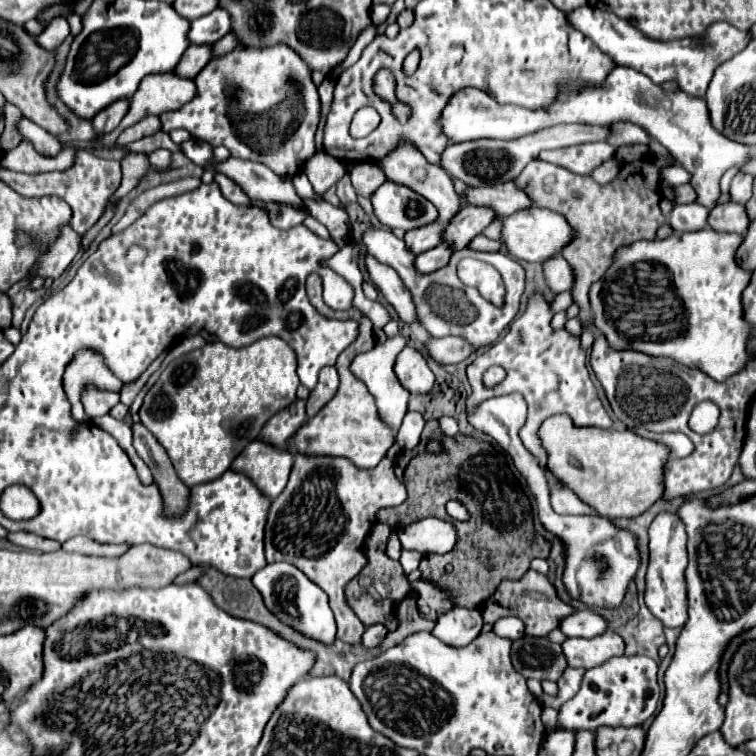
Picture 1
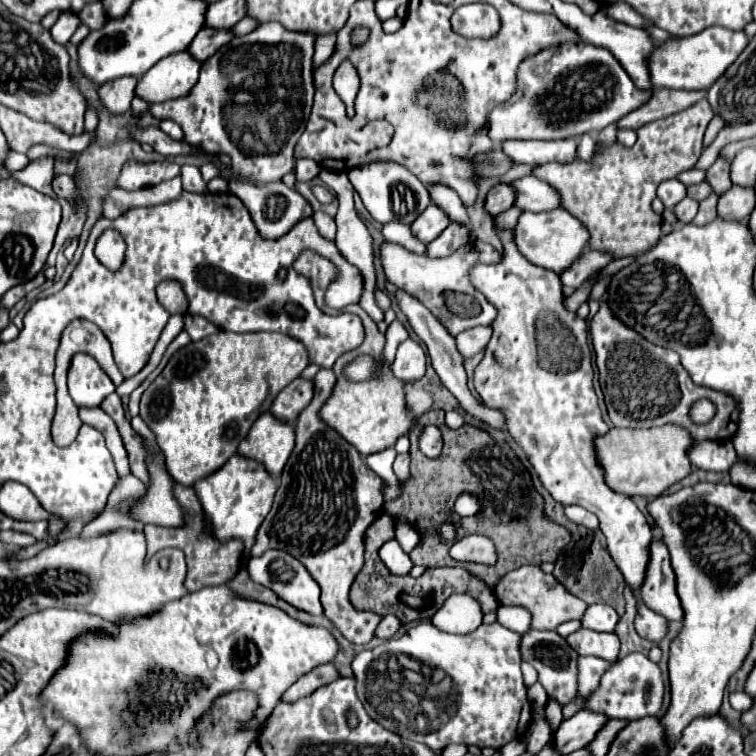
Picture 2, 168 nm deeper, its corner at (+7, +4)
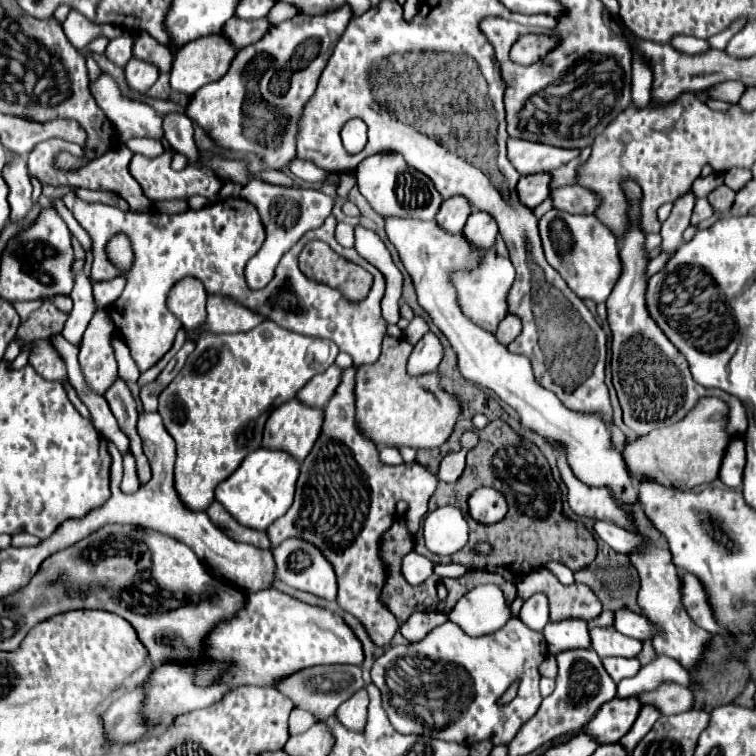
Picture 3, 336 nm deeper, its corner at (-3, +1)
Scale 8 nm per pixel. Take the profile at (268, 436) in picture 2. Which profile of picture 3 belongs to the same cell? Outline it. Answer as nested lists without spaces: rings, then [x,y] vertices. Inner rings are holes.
[[[291,399],[275,407],[265,423],[263,449],[289,453],[295,461],[303,461],[319,437],[323,423],[323,411],[301,405]]]

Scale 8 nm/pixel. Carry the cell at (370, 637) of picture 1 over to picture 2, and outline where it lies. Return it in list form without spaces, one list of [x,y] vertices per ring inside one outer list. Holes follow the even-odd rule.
[[[389,614],[389,616],[385,616],[385,618],[381,620],[381,624],[377,626],[375,636],[377,636],[377,638],[385,638],[385,640],[387,640],[387,638],[393,638],[401,626],[403,626],[401,620],[399,620],[397,616]]]

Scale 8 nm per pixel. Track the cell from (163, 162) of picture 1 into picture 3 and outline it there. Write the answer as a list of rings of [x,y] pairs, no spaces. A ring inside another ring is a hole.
[[[133,139],[129,143],[125,143],[133,153],[143,153],[147,157],[157,157],[159,153],[163,153],[163,145],[159,141],[151,141],[151,139]]]

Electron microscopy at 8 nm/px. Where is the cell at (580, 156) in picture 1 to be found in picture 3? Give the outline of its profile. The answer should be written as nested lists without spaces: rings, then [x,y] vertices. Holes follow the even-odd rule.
[[[509,137],[507,157],[521,175],[531,175],[531,173],[553,171],[569,163],[571,159],[579,157],[579,149],[561,149],[545,143],[533,143]]]

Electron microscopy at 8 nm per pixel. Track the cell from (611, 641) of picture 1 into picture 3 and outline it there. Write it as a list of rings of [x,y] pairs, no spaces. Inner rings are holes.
[[[613,627],[591,629],[591,647],[599,657],[635,657],[641,651],[641,641],[617,633]]]

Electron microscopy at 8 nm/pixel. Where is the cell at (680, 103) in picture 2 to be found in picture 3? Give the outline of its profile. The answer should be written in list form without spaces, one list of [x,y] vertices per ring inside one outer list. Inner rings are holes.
[[[721,81],[709,89],[703,89],[703,91],[697,91],[695,95],[701,99],[701,101],[707,101],[707,99],[721,99],[721,101],[729,101],[729,103],[737,103],[741,93],[745,91],[745,85],[741,81]]]

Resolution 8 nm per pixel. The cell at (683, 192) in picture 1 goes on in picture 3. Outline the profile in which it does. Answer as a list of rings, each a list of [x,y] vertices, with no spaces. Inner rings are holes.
[[[721,185],[721,187],[717,187],[717,189],[713,189],[711,193],[709,193],[709,203],[711,203],[711,207],[715,209],[715,211],[721,211],[721,213],[727,213],[729,209],[731,209],[731,205],[733,205],[733,199],[735,199],[735,191],[731,191],[727,185]]]

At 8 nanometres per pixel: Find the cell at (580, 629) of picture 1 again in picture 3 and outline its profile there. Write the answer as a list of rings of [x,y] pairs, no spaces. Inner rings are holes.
[[[619,609],[615,611],[615,621],[613,621],[613,627],[627,635],[627,637],[633,637],[633,639],[651,639],[657,629],[643,617],[643,615],[637,615],[629,609]]]

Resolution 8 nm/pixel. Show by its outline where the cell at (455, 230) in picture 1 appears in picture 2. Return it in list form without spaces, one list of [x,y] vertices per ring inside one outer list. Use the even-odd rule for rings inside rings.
[[[497,184],[489,190],[485,200],[485,210],[493,214],[501,214],[515,204],[515,190],[511,184]]]

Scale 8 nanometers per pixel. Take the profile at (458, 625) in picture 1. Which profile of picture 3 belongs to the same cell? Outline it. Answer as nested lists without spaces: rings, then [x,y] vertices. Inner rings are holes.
[[[479,585],[471,589],[449,613],[449,621],[457,623],[471,637],[501,629],[509,617],[511,611],[497,585]]]

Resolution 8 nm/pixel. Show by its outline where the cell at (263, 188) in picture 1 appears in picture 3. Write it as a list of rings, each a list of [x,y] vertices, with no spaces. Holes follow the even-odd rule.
[[[103,73],[91,83],[91,93],[123,143],[135,137],[163,139],[163,117],[153,107],[123,97],[109,75]]]

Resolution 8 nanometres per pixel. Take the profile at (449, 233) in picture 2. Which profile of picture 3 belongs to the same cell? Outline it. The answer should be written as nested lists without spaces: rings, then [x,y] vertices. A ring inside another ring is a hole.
[[[475,211],[475,213],[469,215],[465,229],[463,229],[463,237],[467,239],[467,243],[471,247],[477,247],[477,249],[493,247],[495,235],[497,235],[497,225],[487,213]]]

